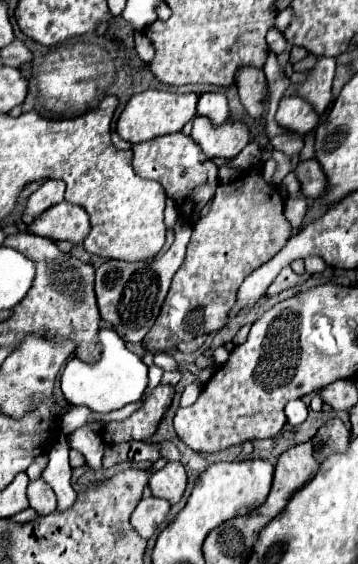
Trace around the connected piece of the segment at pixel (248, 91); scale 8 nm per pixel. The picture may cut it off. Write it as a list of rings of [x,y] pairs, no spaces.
[[[242,67],[236,73],[236,87],[240,91],[240,101],[252,117],[260,117],[262,113],[262,97],[266,87],[266,77],[262,69],[256,67]]]

